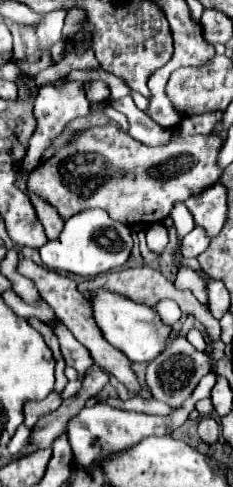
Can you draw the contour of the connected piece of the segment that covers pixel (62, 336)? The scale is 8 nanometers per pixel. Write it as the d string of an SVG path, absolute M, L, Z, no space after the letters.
M54 319L50 323L50 329L58 337L58 343L60 343L60 349L62 349L62 355L64 355L66 365L72 365L78 371L78 375L84 377L86 369L92 367L92 357L90 357L88 349L82 343L76 341L76 337L70 333L68 327L62 325L60 319Z

